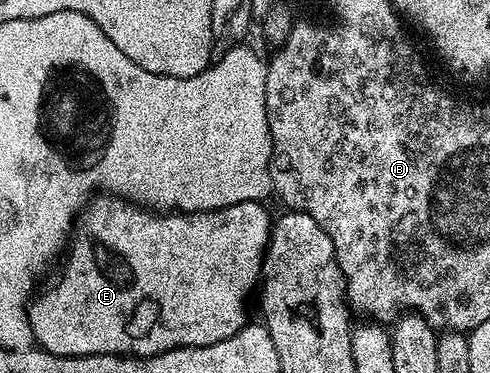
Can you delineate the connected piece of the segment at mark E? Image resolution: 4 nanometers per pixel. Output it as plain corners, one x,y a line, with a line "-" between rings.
97,193
85,204
75,220
71,238
67,243
64,256
65,268
50,291
36,296
28,307
29,323
32,325
33,338
40,350
50,351
52,355
120,355
122,357
148,357
174,351
177,347
202,347
215,345
227,337
242,331
247,325
245,319
245,298
254,294
261,277
261,265
265,261
265,250
269,248
271,215
264,202
243,201
239,205
227,205
214,211
187,211
184,213
157,213
119,199
108,193

